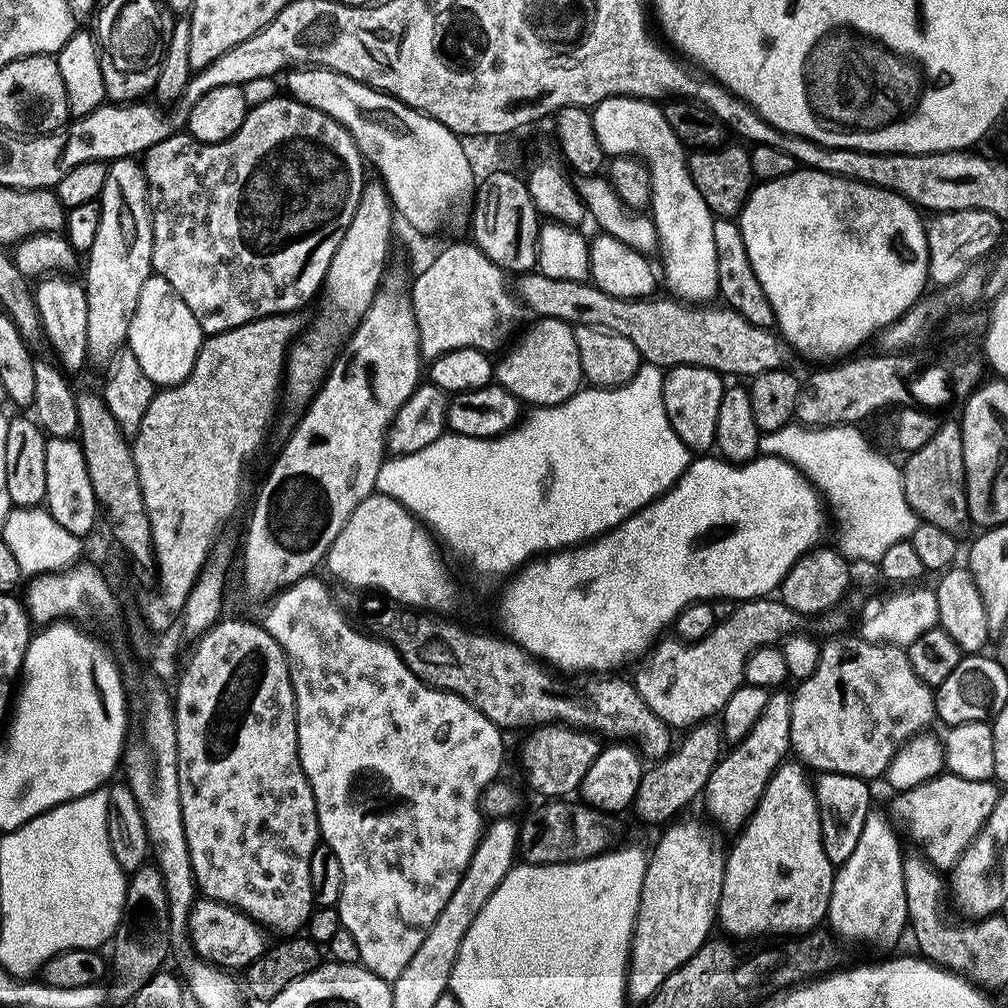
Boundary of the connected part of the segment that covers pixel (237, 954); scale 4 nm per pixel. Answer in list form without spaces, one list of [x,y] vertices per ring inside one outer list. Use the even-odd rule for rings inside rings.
[[[207,898],[197,899],[188,917],[187,935],[192,935],[192,944],[201,961],[217,965],[225,970],[247,970],[251,964],[258,962],[270,947],[265,929],[251,920],[244,912]]]

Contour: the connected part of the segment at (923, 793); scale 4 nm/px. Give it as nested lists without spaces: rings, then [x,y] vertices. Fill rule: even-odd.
[[[941,774],[917,788],[899,793],[892,804],[890,816],[901,829],[904,827],[924,846],[923,853],[933,868],[951,870],[994,814],[1000,794],[1001,789],[995,783],[966,782],[966,778]]]

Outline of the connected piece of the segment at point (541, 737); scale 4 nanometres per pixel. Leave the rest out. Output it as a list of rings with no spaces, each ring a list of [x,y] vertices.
[[[540,726],[532,734],[524,744],[524,776],[529,786],[549,801],[575,797],[601,754],[601,741],[587,730],[567,726]]]

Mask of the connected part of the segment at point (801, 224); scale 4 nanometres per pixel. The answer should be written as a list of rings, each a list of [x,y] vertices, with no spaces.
[[[797,170],[794,174],[790,174],[786,178],[781,180],[769,180],[761,183],[759,186],[753,187],[752,196],[746,202],[743,212],[738,217],[738,223],[742,234],[746,238],[746,250],[750,254],[750,262],[754,266],[754,270],[758,274],[758,282],[762,282],[762,290],[766,290],[766,298],[770,298],[770,306],[774,306],[774,314],[776,315],[776,328],[779,335],[782,337],[785,344],[793,353],[796,352],[800,356],[805,356],[808,360],[830,360],[826,362],[840,362],[845,358],[851,357],[853,354],[859,353],[859,348],[867,342],[868,339],[879,337],[880,333],[884,329],[889,328],[894,322],[901,320],[903,316],[909,312],[917,302],[929,291],[930,281],[928,279],[928,271],[930,270],[930,246],[928,245],[928,224],[925,217],[922,215],[921,209],[912,204],[906,198],[899,196],[897,192],[891,192],[890,190],[882,190],[881,188],[875,188],[869,184],[863,184],[857,180],[847,180],[841,176],[835,176],[834,174],[822,174],[821,172],[814,172],[811,170]]]

